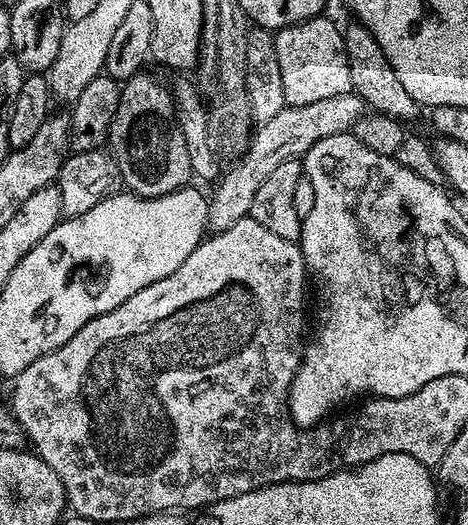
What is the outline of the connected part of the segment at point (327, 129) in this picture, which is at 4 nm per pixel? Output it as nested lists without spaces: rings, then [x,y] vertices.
[[[349,91],[336,94],[333,98],[320,98],[318,102],[309,102],[309,106],[284,106],[281,114],[262,121],[254,129],[247,153],[238,161],[236,168],[222,173],[221,179],[214,185],[215,193],[210,193],[207,201],[207,227],[212,233],[223,232],[233,222],[245,218],[253,206],[253,197],[265,183],[265,178],[281,166],[281,162],[306,156],[307,151],[321,138],[333,138],[333,134],[351,132],[357,118],[363,116],[363,100]]]

